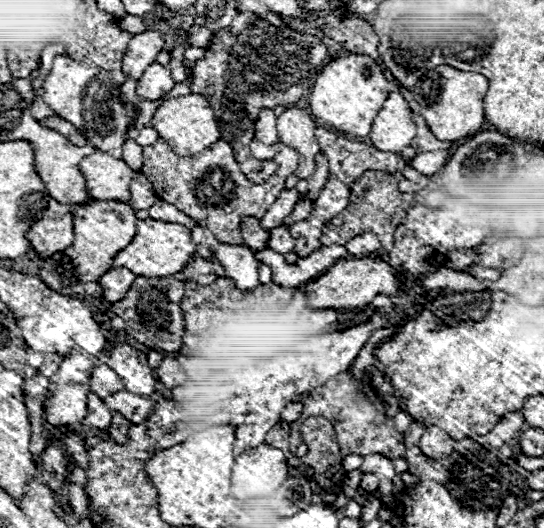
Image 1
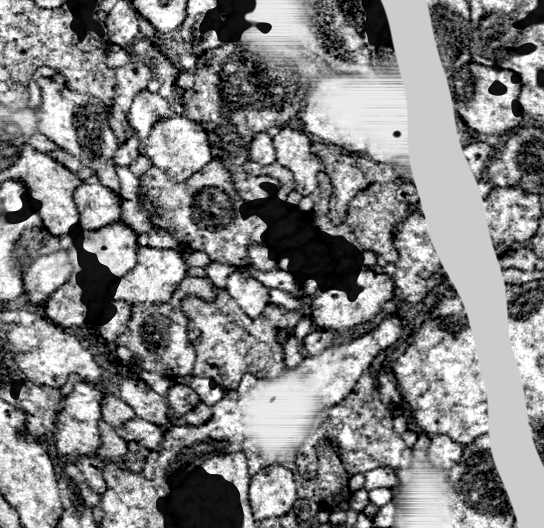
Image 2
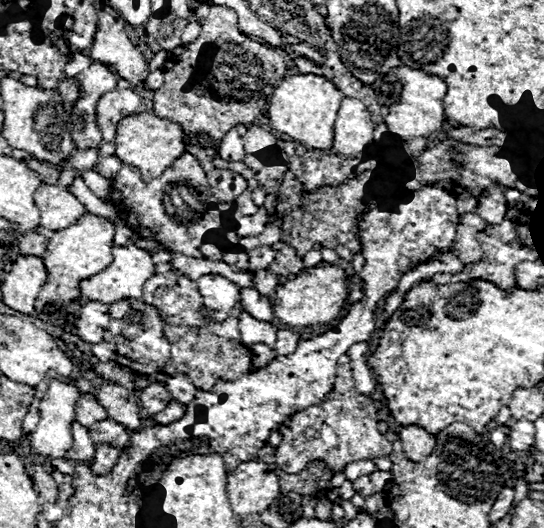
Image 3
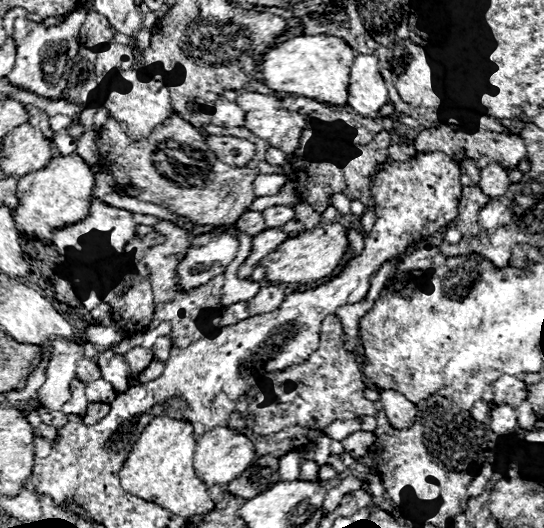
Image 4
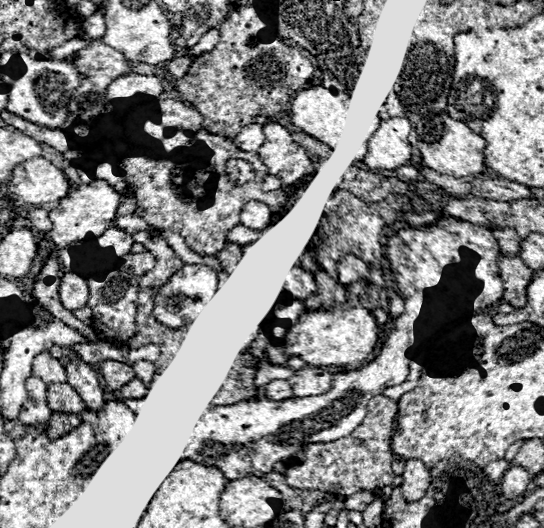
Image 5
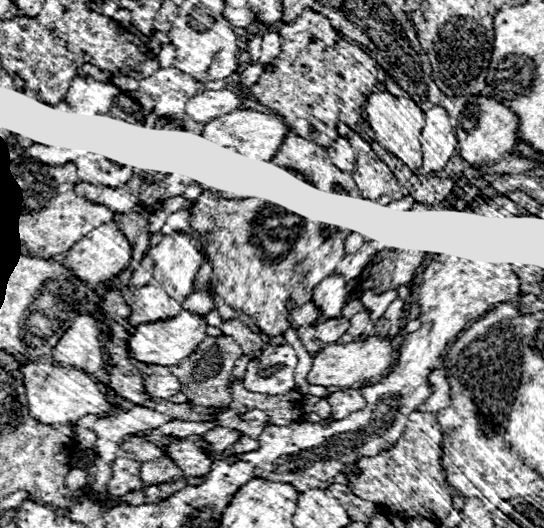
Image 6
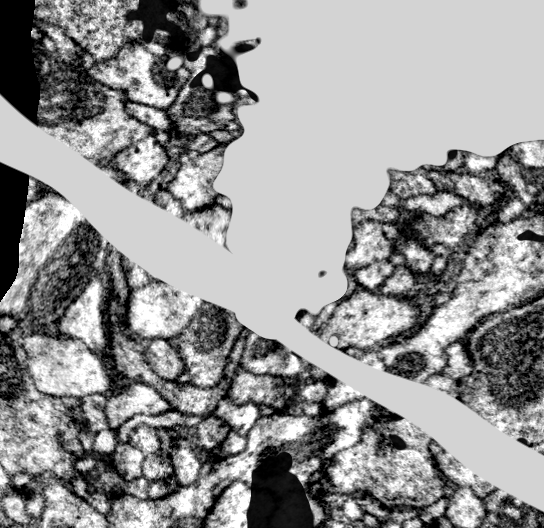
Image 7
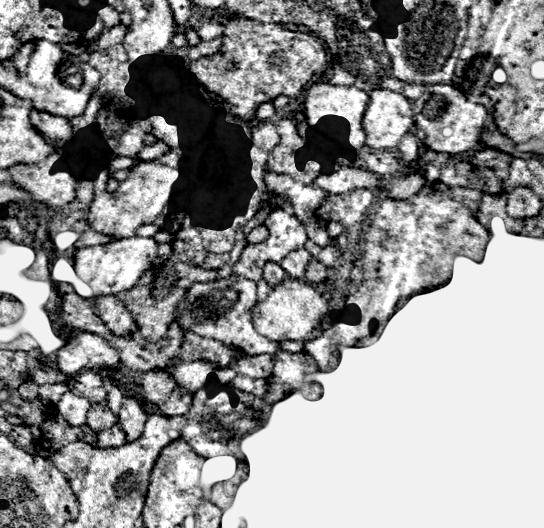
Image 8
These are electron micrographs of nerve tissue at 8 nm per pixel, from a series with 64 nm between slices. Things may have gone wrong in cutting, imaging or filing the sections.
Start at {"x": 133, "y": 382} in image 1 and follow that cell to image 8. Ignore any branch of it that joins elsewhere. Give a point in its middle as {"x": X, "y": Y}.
{"x": 132, "y": 420}

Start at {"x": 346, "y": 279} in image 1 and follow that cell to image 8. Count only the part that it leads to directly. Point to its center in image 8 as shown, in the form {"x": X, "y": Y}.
{"x": 289, "y": 311}

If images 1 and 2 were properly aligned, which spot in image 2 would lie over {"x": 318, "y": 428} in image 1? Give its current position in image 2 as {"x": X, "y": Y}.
{"x": 326, "y": 445}

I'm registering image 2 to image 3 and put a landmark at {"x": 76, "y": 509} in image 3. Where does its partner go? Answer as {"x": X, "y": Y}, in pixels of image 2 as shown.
{"x": 104, "y": 507}

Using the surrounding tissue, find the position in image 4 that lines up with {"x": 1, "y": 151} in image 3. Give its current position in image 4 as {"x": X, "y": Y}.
{"x": 2, "y": 89}

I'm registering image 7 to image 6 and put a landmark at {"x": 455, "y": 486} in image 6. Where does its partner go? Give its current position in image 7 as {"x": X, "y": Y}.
{"x": 449, "y": 472}

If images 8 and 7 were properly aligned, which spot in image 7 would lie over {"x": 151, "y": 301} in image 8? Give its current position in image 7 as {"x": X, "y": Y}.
{"x": 202, "y": 351}

